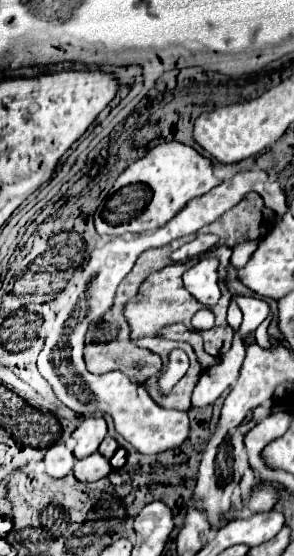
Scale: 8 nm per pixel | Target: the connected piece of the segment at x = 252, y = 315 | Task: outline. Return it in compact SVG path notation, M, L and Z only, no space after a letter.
M232 294L234 302L242 310L243 321L240 326L240 335L245 339L252 331L255 331L263 319L270 314L269 305L259 297L246 297Z

